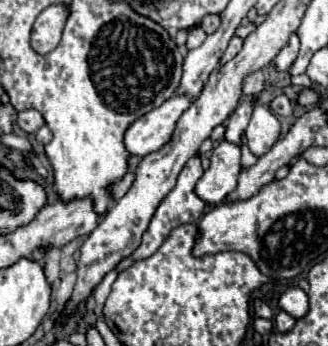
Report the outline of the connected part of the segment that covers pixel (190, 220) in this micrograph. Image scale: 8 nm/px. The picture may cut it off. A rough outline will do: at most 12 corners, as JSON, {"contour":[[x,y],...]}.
{"contour":[[199,156],[183,166],[161,200],[143,242],[115,270],[127,270],[159,250],[169,232],[195,224],[207,204],[195,194]]}

